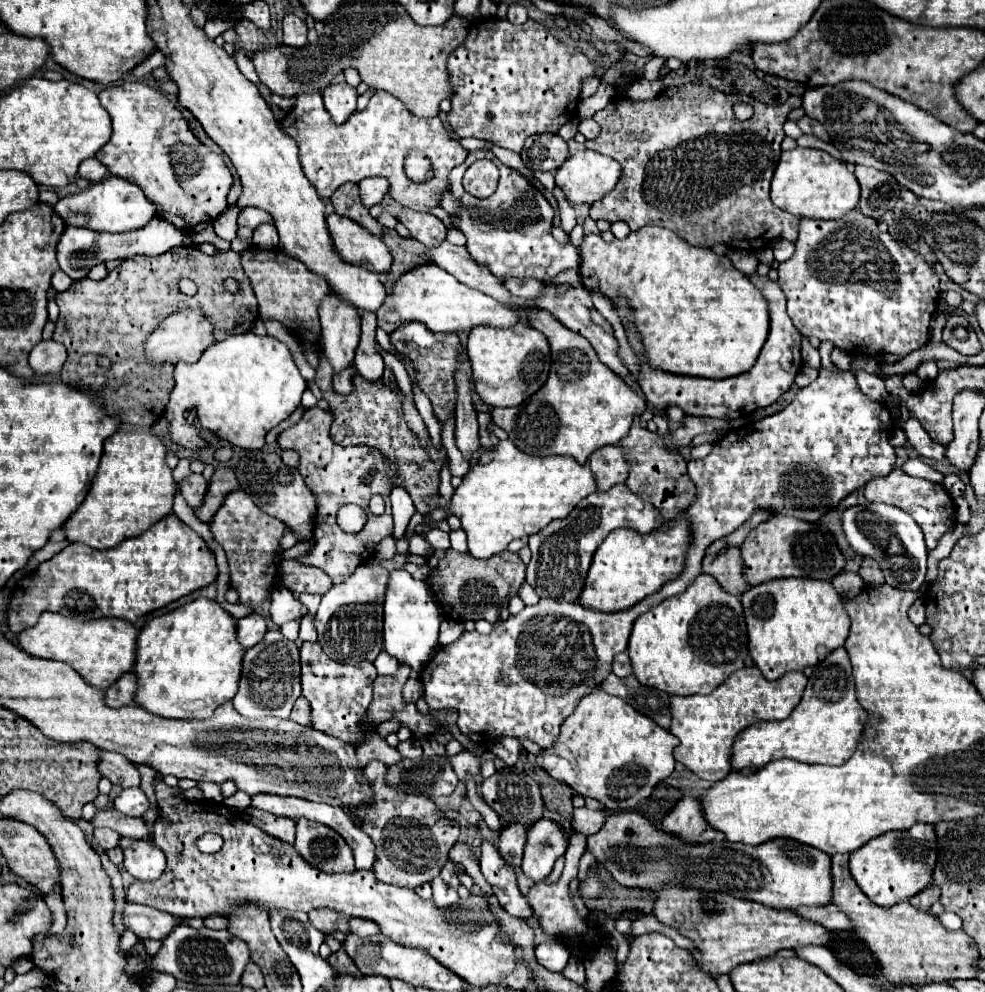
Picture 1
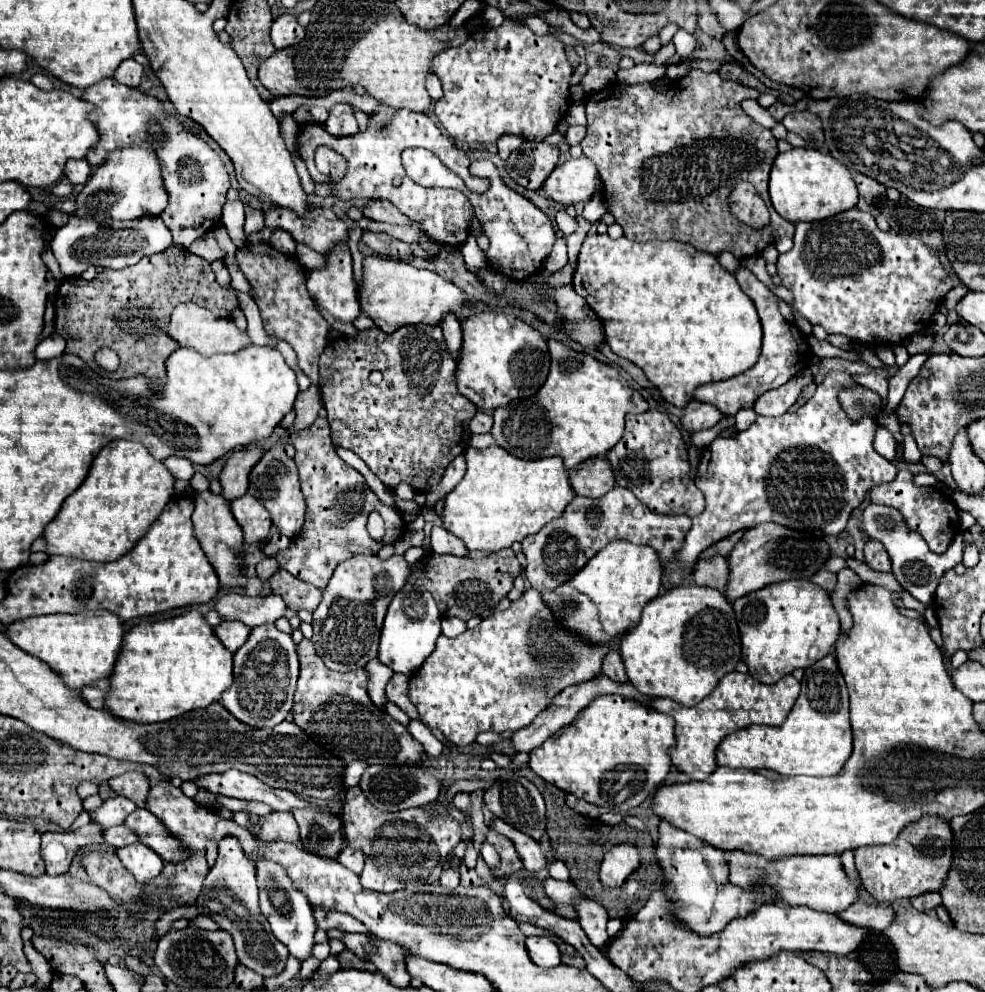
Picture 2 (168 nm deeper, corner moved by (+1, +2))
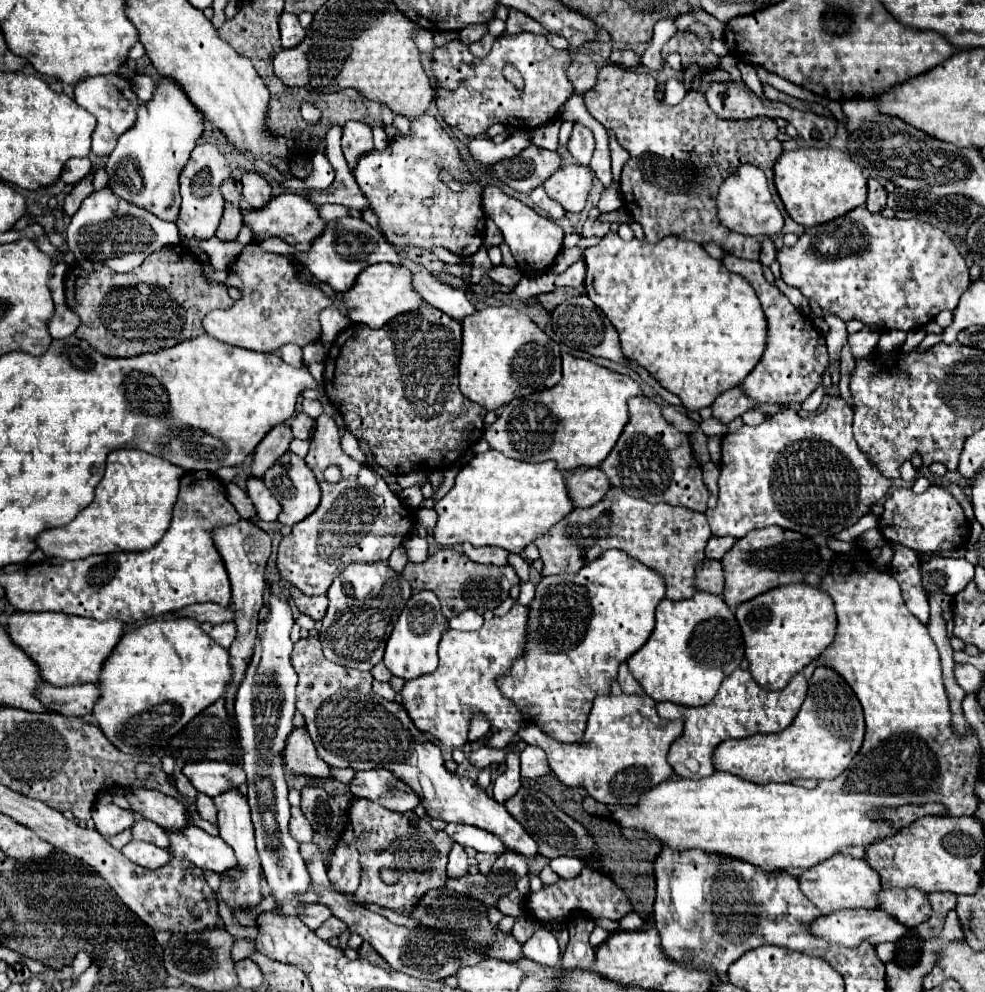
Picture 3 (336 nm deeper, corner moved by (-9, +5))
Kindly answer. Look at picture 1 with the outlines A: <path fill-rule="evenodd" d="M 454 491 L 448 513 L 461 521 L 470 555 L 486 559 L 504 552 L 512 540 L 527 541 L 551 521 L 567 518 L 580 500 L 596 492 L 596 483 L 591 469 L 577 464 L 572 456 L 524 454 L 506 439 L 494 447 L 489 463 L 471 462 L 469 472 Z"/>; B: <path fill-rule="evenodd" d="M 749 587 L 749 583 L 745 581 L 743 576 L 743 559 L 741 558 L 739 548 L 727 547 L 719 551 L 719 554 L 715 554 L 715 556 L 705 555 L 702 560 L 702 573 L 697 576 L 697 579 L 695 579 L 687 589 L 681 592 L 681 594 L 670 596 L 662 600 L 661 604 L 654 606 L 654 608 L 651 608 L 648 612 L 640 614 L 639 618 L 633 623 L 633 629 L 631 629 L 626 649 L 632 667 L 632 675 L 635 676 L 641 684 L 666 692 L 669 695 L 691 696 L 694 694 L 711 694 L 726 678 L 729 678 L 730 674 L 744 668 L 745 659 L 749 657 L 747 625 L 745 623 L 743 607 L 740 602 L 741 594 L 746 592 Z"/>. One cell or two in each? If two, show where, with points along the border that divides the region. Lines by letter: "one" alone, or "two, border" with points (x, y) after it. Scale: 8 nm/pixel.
A: one
B: two, border (701, 573), (710, 575), (721, 587), (739, 597)

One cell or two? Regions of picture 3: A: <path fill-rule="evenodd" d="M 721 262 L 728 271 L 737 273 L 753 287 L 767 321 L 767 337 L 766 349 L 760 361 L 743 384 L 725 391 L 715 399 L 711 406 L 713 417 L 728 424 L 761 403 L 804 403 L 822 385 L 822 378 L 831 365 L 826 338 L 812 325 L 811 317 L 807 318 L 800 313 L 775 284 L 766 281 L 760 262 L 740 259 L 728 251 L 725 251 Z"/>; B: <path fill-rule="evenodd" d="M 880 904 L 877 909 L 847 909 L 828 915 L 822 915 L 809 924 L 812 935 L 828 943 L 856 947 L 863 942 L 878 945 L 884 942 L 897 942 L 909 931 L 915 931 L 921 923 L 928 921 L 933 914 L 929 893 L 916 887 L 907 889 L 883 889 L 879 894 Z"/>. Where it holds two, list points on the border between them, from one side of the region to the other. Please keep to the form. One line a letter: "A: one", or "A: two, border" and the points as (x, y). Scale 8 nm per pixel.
A: two, border (742, 385), (743, 390), (760, 403)
B: two, border (878, 908), (893, 915), (910, 930)

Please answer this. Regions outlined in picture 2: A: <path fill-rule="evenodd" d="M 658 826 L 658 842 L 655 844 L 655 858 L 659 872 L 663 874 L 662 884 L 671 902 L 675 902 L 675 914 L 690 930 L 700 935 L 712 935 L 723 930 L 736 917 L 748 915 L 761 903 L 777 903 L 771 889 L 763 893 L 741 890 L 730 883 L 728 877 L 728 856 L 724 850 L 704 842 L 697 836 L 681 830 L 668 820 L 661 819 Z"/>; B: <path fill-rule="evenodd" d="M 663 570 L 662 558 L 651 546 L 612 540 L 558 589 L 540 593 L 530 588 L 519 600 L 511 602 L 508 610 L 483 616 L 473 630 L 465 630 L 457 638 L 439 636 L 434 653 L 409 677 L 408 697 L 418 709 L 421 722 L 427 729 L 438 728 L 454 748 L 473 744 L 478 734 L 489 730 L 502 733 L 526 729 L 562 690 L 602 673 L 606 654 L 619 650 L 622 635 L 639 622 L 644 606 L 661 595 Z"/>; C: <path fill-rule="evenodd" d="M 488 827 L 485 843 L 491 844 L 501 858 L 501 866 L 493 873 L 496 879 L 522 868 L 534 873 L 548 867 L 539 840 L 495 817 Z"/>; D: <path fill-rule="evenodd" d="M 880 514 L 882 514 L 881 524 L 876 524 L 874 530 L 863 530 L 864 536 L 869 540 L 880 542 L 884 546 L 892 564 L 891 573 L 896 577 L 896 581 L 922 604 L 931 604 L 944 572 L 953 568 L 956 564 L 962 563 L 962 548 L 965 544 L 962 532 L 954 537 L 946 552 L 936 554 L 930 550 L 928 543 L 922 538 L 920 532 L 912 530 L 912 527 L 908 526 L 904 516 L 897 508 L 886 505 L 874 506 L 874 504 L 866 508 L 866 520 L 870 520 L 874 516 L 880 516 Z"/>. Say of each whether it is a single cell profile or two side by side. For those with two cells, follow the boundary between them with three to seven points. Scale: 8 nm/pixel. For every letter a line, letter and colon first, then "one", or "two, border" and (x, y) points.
A: one
B: two, border (541, 593), (556, 617), (568, 629), (575, 630), (596, 642), (620, 637)
C: two, border (489, 829), (495, 829), (513, 843), (523, 867)
D: one

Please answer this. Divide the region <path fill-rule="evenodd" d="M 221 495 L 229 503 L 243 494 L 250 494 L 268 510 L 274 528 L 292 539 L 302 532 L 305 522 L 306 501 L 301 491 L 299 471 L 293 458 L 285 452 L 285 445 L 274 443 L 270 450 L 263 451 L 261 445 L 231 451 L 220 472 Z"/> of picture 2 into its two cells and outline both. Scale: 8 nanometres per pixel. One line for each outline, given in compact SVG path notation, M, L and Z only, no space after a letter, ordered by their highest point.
M274 443L270 450L263 451L262 457L252 468L247 483L247 493L260 501L268 510L274 528L292 539L302 532L305 522L306 501L301 491L299 471L293 458L285 452L285 445Z
M258 444L231 451L226 464L220 472L221 495L229 503L247 493L249 474L255 463L263 455L263 448Z

